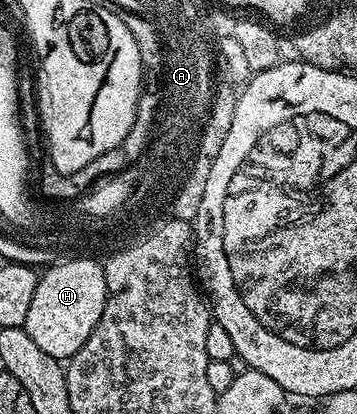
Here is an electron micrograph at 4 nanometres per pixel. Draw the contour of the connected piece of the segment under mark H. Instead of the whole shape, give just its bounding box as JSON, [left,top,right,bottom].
[26,258,106,360]

